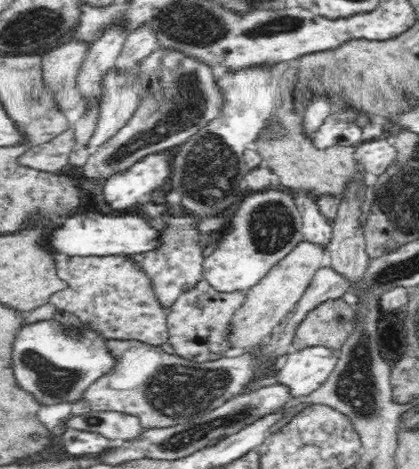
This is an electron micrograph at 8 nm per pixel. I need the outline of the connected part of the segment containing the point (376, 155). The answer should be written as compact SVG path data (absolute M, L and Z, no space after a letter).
M388 137L362 142L355 147L355 158L364 172L382 175L397 158L397 149Z

